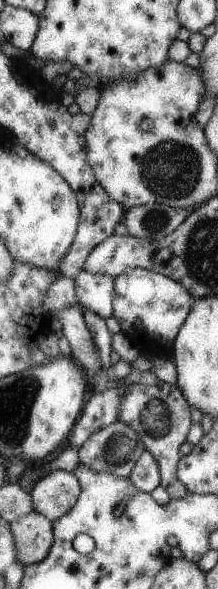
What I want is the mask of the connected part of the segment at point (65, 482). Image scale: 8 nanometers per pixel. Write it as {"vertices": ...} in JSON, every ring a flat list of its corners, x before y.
{"vertices":[[54,470,45,476,41,476,34,481,30,491,30,499,33,507,33,512,40,513,50,522,65,515,73,507,77,496,79,495,80,485,78,479,64,470]]}

